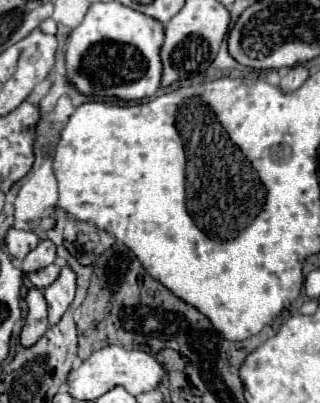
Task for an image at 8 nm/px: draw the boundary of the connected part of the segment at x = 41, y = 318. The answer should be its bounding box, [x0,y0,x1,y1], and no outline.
[20,289,48,347]

